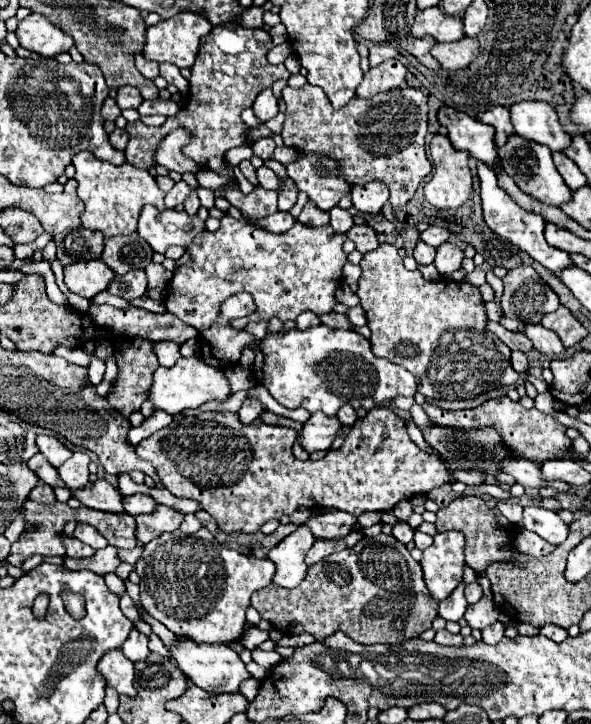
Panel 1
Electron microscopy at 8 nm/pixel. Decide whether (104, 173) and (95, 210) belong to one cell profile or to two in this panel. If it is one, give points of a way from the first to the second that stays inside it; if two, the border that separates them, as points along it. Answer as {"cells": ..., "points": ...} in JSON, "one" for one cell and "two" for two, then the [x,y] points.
{"cells":"one","points":[[101,192]]}

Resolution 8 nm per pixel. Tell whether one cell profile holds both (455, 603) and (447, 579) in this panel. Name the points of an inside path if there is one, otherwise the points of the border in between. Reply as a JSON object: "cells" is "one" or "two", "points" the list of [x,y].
{"cells":"two","points":[[439,603],[448,598],[456,589],[456,586],[463,581]]}

